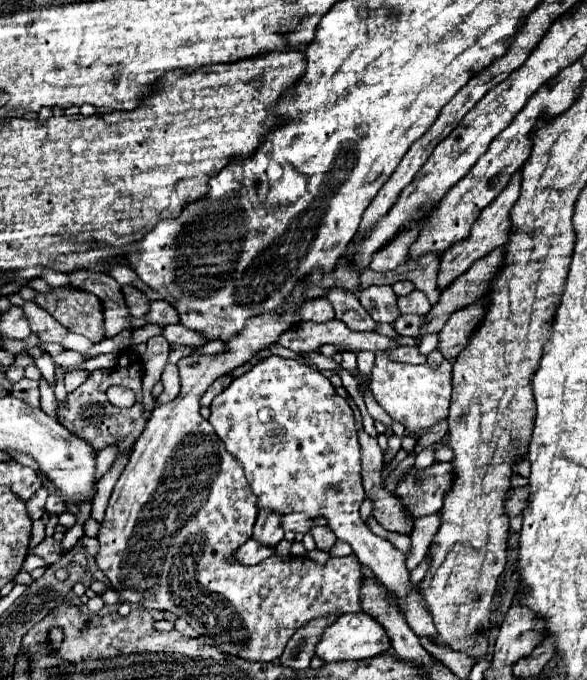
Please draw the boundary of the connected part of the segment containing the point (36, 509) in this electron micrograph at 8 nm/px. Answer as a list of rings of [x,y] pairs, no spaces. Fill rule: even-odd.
[[[41,487],[29,501],[27,501],[27,505],[29,505],[29,517],[35,521],[35,519],[41,519],[41,515],[45,513],[45,501],[47,501],[47,497],[49,497],[49,491],[47,491],[47,487]]]

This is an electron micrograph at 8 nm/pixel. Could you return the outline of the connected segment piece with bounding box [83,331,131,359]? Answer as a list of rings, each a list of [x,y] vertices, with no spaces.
[[[131,331],[127,333],[121,333],[117,337],[111,337],[111,339],[105,339],[101,343],[97,343],[91,351],[83,353],[83,359],[93,359],[97,355],[105,355],[105,353],[121,353],[125,347],[131,345]]]

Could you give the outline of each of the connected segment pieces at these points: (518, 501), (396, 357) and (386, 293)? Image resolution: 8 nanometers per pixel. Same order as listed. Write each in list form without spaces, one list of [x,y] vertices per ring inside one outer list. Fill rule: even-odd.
[[[517,487],[511,491],[511,497],[507,499],[505,503],[505,509],[511,517],[511,531],[519,531],[523,519],[521,519],[521,513],[523,513],[523,499],[527,499],[527,489],[523,487]]]
[[[397,347],[397,349],[389,349],[387,355],[393,361],[401,361],[401,363],[427,363],[427,357],[421,355],[417,347]]]
[[[373,285],[359,293],[359,301],[377,323],[395,323],[395,319],[401,315],[397,307],[397,295],[391,287]]]

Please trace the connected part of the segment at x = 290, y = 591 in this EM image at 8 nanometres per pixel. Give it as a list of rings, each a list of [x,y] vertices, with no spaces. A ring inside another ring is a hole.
[[[313,271],[311,275],[307,275],[307,279],[303,279],[303,283],[299,283],[299,287],[295,287],[295,295],[291,295],[291,299],[287,299],[287,307],[283,307],[283,311],[273,311],[271,315],[257,315],[257,319],[251,319],[251,323],[247,323],[247,327],[243,327],[243,331],[239,335],[235,335],[235,339],[229,339],[225,343],[225,349],[217,355],[205,355],[199,351],[199,355],[189,355],[189,357],[183,357],[177,365],[179,365],[179,373],[181,373],[181,393],[177,399],[173,399],[171,403],[165,403],[165,405],[157,405],[151,413],[151,419],[143,431],[143,435],[137,439],[133,451],[131,451],[131,457],[129,457],[129,463],[125,465],[113,493],[111,493],[111,499],[109,499],[109,507],[107,507],[107,513],[105,513],[105,521],[99,529],[99,543],[101,543],[101,549],[95,557],[97,561],[97,567],[105,573],[105,577],[109,579],[111,587],[123,597],[123,601],[129,601],[129,603],[135,603],[135,605],[141,605],[145,609],[157,609],[157,611],[171,611],[175,613],[177,617],[183,617],[191,627],[195,629],[201,629],[203,635],[207,637],[213,637],[217,647],[221,647],[221,651],[225,653],[231,653],[231,655],[237,655],[241,659],[247,659],[247,661],[275,661],[277,657],[283,655],[283,647],[287,645],[287,641],[291,639],[291,635],[303,627],[307,621],[315,619],[315,617],[321,617],[321,615],[329,615],[329,613],[355,613],[355,611],[361,611],[361,603],[359,603],[359,591],[361,591],[361,583],[363,583],[363,577],[361,577],[361,565],[359,561],[355,559],[355,555],[347,555],[347,557],[331,557],[327,561],[325,567],[321,567],[319,563],[307,559],[307,557],[269,557],[265,561],[261,561],[259,565],[253,565],[253,567],[245,567],[241,563],[235,561],[235,551],[248,541],[253,533],[253,525],[255,525],[255,519],[257,519],[257,513],[259,509],[255,507],[255,495],[251,495],[251,487],[247,483],[247,477],[243,475],[243,465],[231,457],[231,453],[223,447],[223,441],[215,435],[213,427],[209,421],[205,421],[199,413],[201,409],[201,395],[209,389],[209,385],[231,373],[233,369],[245,365],[255,353],[275,345],[279,341],[279,335],[283,335],[287,329],[291,329],[293,325],[299,323],[299,309],[303,307],[303,303],[307,303],[307,299],[319,299],[319,297],[325,297],[325,293],[329,289],[335,287],[335,277],[333,273],[329,275],[323,275],[321,271]]]

